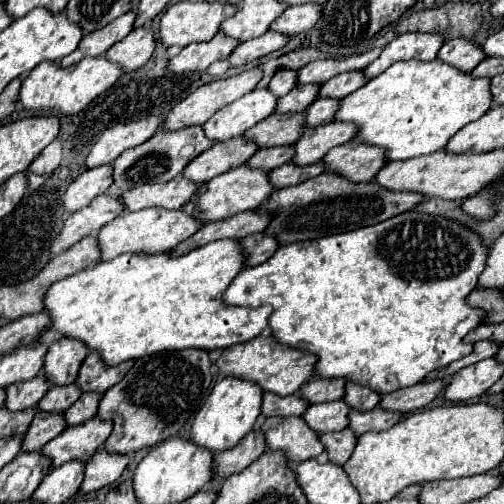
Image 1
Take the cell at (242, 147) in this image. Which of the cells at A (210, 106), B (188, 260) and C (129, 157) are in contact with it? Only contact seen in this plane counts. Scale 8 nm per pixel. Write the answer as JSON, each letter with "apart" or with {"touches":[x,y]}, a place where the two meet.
{"A":"apart","B":"apart","C":{"touches":[196,156]}}

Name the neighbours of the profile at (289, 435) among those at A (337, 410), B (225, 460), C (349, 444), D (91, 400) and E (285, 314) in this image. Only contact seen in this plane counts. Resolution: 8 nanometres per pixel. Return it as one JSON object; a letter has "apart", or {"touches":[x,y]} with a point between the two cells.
{"A":{"touches":[310,426]},"B":{"touches":[264,434]},"C":{"touches":[323,444]},"D":"apart","E":"apart"}

